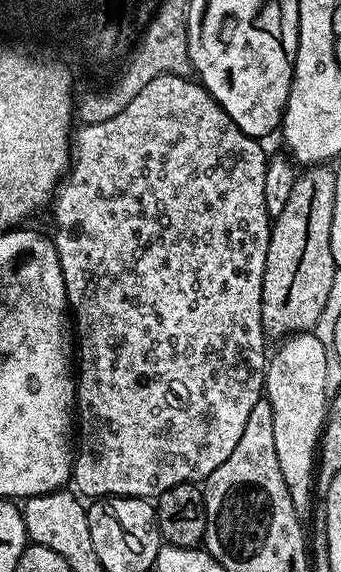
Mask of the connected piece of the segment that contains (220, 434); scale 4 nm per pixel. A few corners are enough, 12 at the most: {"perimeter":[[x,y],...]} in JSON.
{"perimeter":[[161,74],[72,138],[72,486],[263,401],[268,154]]}

